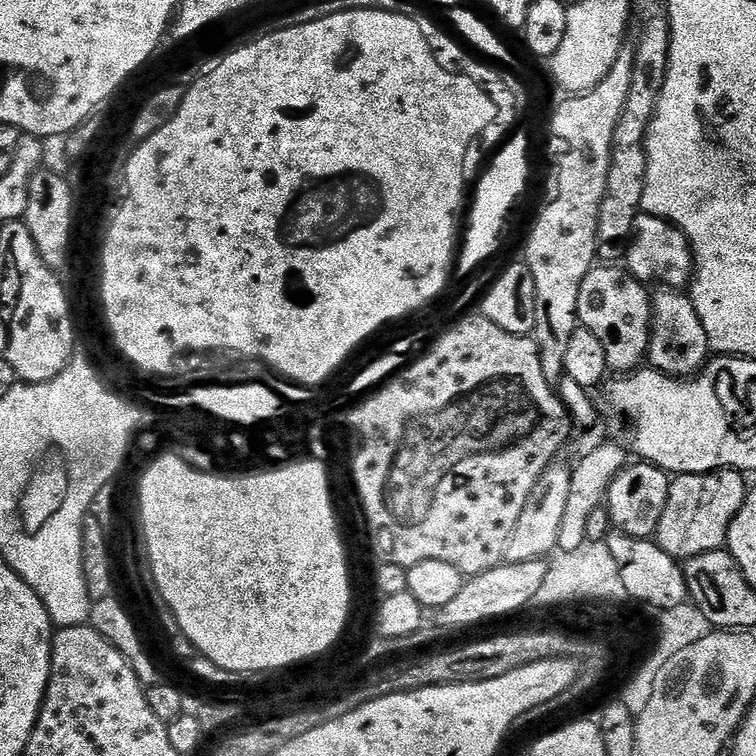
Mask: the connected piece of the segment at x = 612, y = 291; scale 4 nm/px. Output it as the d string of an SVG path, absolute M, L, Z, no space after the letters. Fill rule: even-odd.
M593 266L588 271L578 294L576 319L602 342L606 362L613 373L634 372L645 363L652 333L652 296L623 267Z

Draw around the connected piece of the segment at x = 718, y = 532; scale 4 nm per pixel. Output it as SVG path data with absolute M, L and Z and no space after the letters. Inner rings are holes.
M732 468L717 472L677 475L670 483L670 494L666 510L662 510L662 522L658 522L654 540L666 554L675 560L687 562L694 556L715 552L725 547L728 531L744 505L749 485L744 485L745 477Z

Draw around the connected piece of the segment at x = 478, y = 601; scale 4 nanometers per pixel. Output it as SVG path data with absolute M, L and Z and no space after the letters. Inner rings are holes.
M547 559L531 560L518 564L503 563L496 568L486 570L482 574L465 579L462 590L446 606L435 609L436 624L446 631L452 632L455 628L472 628L475 624L484 624L487 620L500 620L503 616L512 616L525 607L531 605L534 594L546 582L550 564Z

